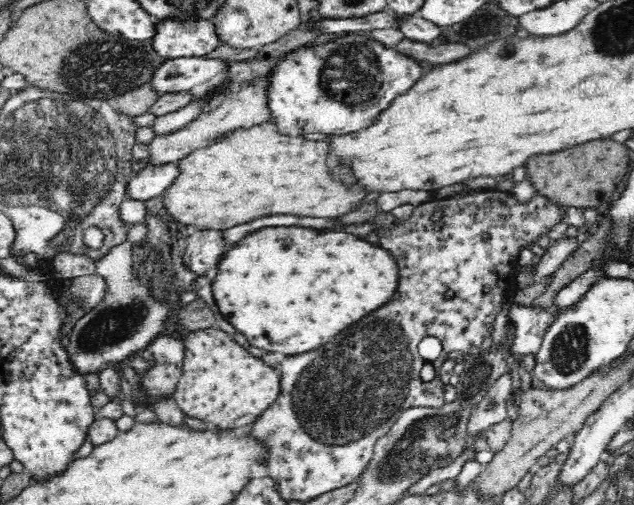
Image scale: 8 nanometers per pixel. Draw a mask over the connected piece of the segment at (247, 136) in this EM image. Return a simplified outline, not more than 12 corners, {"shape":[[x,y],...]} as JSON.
{"shape":[[273,121],[195,150],[166,191],[197,228],[339,218],[369,190]]}

